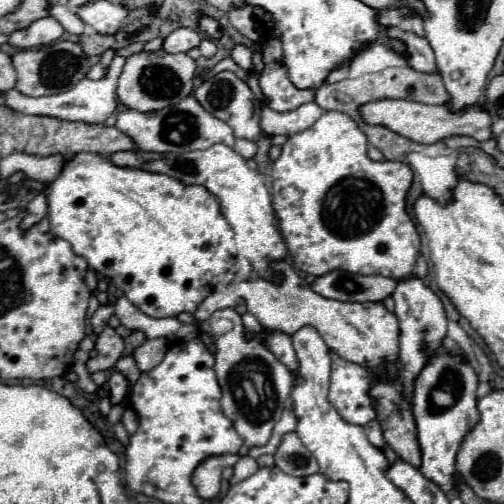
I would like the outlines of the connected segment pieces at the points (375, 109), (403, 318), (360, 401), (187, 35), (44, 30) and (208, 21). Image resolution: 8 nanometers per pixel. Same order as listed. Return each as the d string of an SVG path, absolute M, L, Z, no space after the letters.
M369 101L369 105L361 105L359 109L363 121L367 125L385 125L393 129L393 133L401 133L415 143L437 143L449 137L467 135L477 141L485 141L491 137L493 117L481 107L469 107L461 113L451 113L447 105L421 105L417 101Z
M411 275L411 277L399 279L397 289L393 293L393 299L395 299L395 315L401 325L401 339L399 339L399 345L401 345L399 357L401 357L401 367L403 367L401 389L405 395L411 395L413 381L421 373L423 365L427 363L427 355L437 353L441 349L441 341L447 333L447 317L445 317L445 309L443 309L441 299L419 277Z
M331 353L331 357L333 357L333 373L331 373L329 401L337 407L341 417L345 421L349 421L349 423L365 425L365 423L373 421L375 419L375 409L371 407L371 399L367 395L371 379L373 379L373 373L367 371L365 367L361 367L361 365L355 365L355 363L349 363L345 359L339 359L335 353Z
M179 27L175 29L163 43L163 49L167 53L181 53L181 51L189 51L193 47L199 47L201 37L197 31L187 29L187 27Z
M41 17L33 21L27 29L19 29L9 37L9 43L17 49L31 49L31 47L41 47L57 41L65 29L61 23L53 17Z
M203 17L203 19L201 19L201 29L203 29L211 39L217 39L217 37L221 35L217 21L211 19L211 17Z

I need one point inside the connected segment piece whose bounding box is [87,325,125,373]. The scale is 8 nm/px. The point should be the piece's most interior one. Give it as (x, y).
(109, 346)

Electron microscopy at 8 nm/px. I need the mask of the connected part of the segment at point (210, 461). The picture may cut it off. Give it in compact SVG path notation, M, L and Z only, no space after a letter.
M217 455L217 457L207 457L197 465L193 471L193 487L197 489L197 495L205 501L211 501L219 495L221 491L221 471L227 465L235 465L241 459L241 455Z

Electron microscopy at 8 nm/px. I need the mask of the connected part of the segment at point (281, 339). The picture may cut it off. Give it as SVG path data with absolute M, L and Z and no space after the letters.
M269 333L269 339L265 341L265 347L267 347L283 365L287 365L287 367L295 373L297 357L295 357L295 351L293 351L291 337L289 337L289 335L285 335L285 333Z

